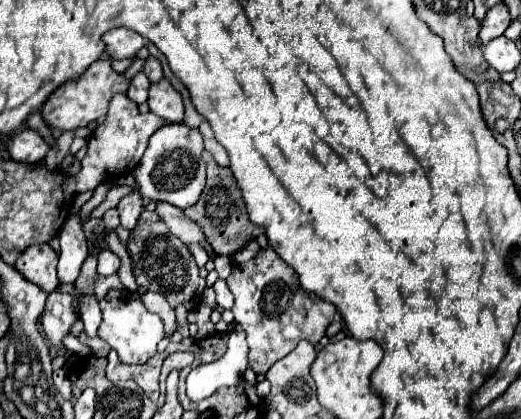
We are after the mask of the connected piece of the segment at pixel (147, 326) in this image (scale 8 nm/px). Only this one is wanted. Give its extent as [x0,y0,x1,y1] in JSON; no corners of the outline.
[98,299,164,363]

